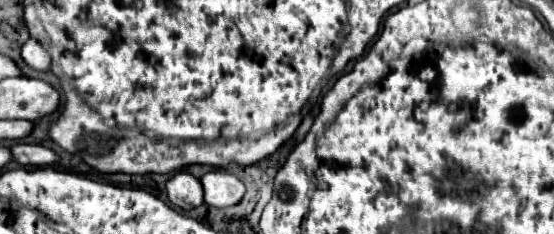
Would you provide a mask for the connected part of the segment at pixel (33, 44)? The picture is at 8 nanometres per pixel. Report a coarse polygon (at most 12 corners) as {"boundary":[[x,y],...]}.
{"boundary":[[32,37],[22,45],[22,57],[38,71],[50,67],[50,53]]}

